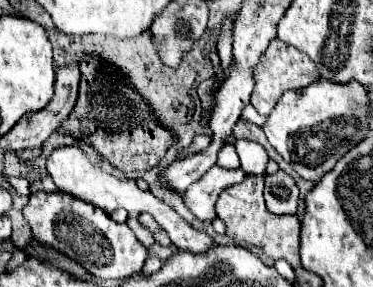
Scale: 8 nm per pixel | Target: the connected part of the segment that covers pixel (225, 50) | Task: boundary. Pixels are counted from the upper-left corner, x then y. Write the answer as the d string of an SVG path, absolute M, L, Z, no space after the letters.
M226 23L224 25L224 33L226 35L222 35L222 41L218 43L218 57L220 57L220 67L224 69L224 77L226 77L226 73L228 73L228 69L230 69L230 61L232 61L232 37L230 37L230 23Z

